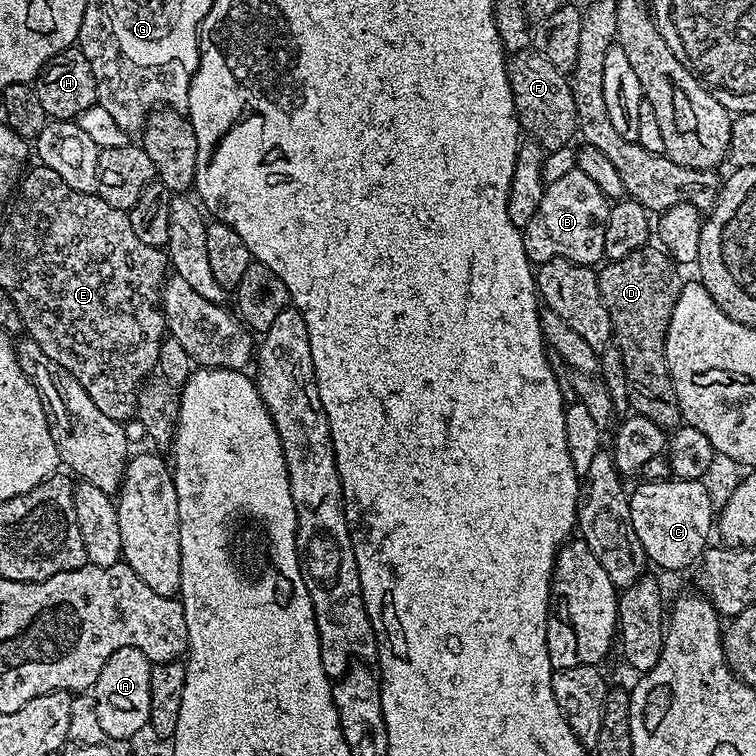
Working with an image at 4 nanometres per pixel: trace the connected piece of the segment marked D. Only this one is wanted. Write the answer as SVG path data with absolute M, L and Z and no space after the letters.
M645 246L639 248L626 258L609 261L597 271L599 296L610 314L614 345L622 354L625 364L626 378L635 394L629 395L628 406L635 415L650 418L660 428L675 430L681 427L680 403L674 390L674 382L670 378L670 370L666 362L666 330L669 329L670 315L677 305L678 296L684 285L681 269L670 256L659 247Z

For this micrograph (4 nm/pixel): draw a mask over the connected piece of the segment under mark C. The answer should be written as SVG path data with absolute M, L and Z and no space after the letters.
M644 480L628 497L630 519L638 541L642 544L647 559L676 572L679 568L691 569L709 547L708 535L714 532L714 508L712 496L704 480Z

